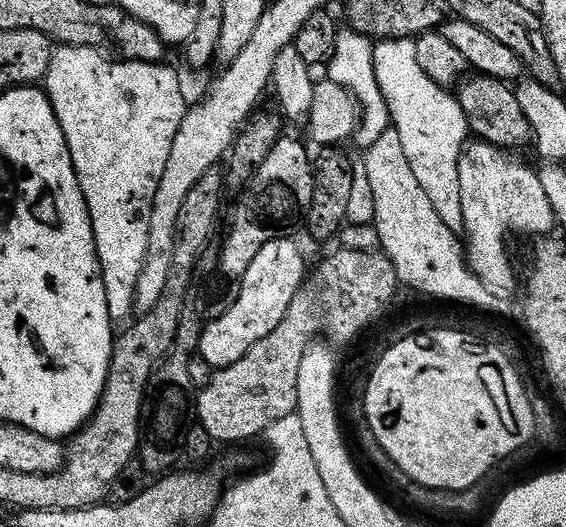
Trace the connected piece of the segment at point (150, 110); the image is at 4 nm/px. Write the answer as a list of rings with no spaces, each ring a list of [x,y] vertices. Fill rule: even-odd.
[[[58,46],[51,51],[50,65],[44,77],[44,91],[50,98],[50,105],[56,114],[56,122],[60,122],[60,130],[64,130],[64,142],[68,146],[68,154],[72,158],[72,166],[76,170],[76,178],[80,182],[80,190],[86,199],[88,214],[94,231],[98,265],[104,278],[108,310],[111,321],[119,322],[126,315],[134,312],[134,287],[136,277],[140,274],[140,266],[144,266],[144,254],[148,250],[148,214],[152,210],[152,198],[156,194],[156,186],[160,182],[160,174],[164,174],[164,162],[168,162],[168,150],[172,150],[172,138],[176,138],[176,130],[180,126],[182,116],[188,107],[188,100],[182,97],[182,84],[178,76],[166,65],[166,62],[152,60],[123,60],[111,58],[99,49],[88,46]]]

